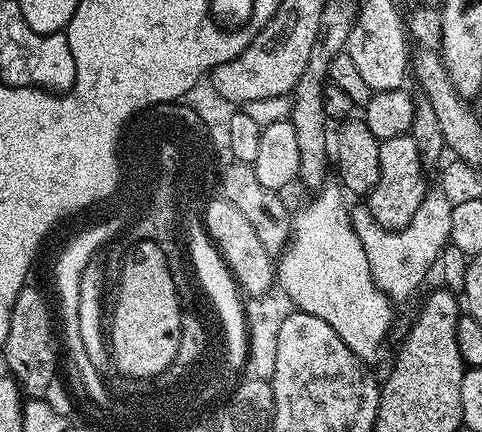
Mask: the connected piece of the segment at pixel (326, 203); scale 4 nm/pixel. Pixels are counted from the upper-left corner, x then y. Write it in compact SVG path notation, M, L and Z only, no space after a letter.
M323 186L311 203L293 212L290 241L276 263L276 287L294 302L293 306L297 310L312 313L312 317L320 317L320 321L328 321L328 325L336 329L340 341L344 341L344 345L348 345L348 349L352 349L352 353L356 353L356 357L364 364L372 365L386 351L386 338L394 323L395 304L375 285L364 246L350 223L348 203L342 200L343 192L334 187Z

